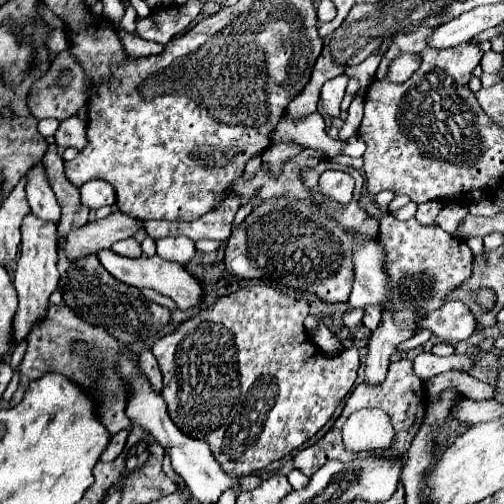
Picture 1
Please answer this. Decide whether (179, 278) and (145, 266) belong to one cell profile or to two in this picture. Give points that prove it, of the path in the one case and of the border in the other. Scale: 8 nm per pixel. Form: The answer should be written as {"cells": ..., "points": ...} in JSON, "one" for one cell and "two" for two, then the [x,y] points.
{"cells":"one","points":[[162,276]]}

